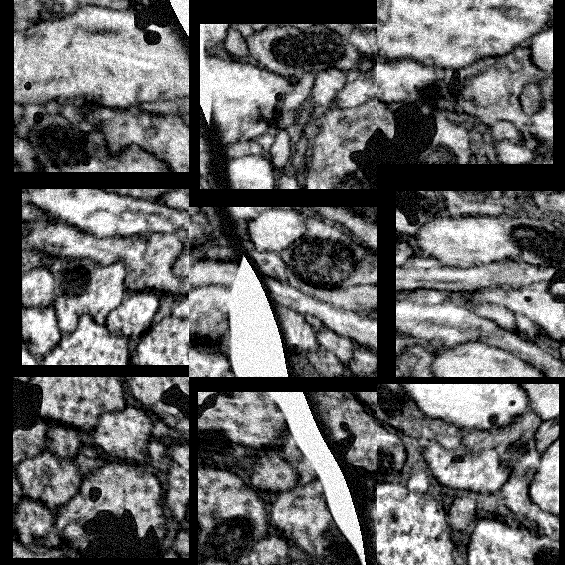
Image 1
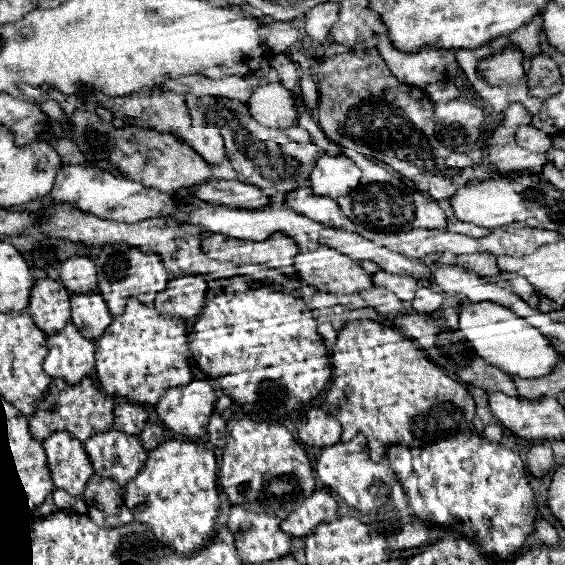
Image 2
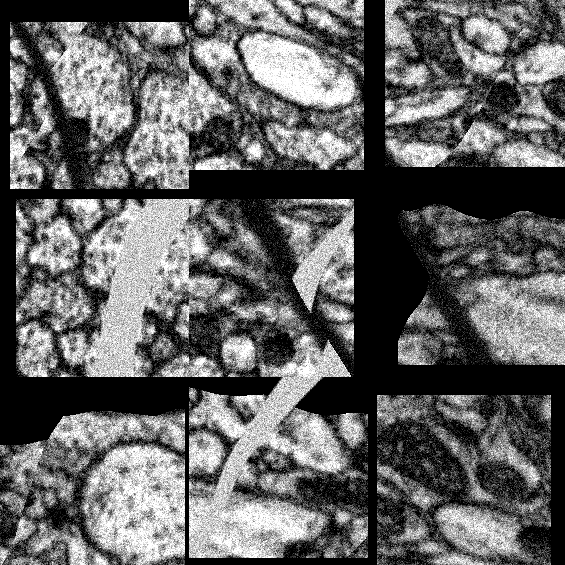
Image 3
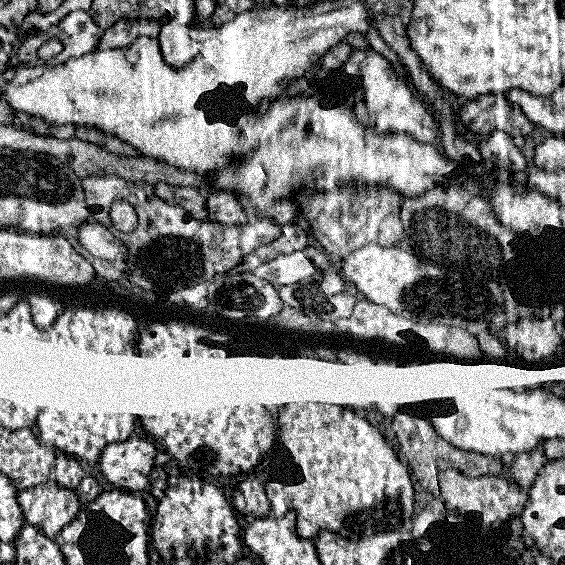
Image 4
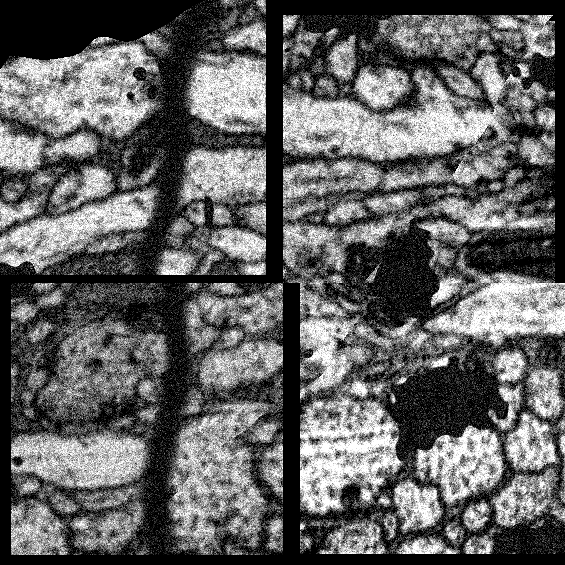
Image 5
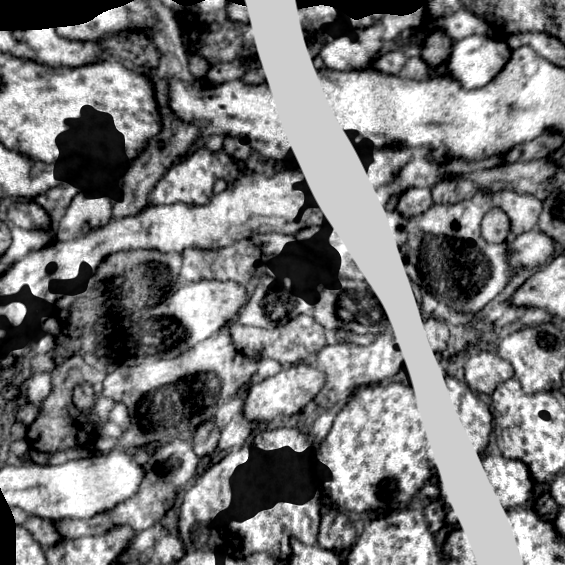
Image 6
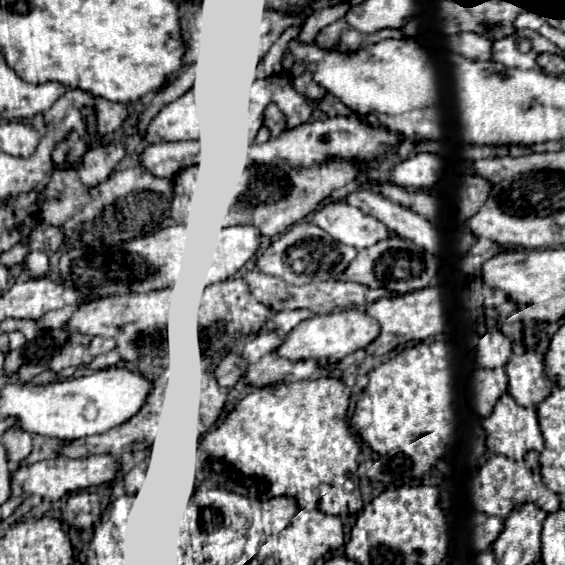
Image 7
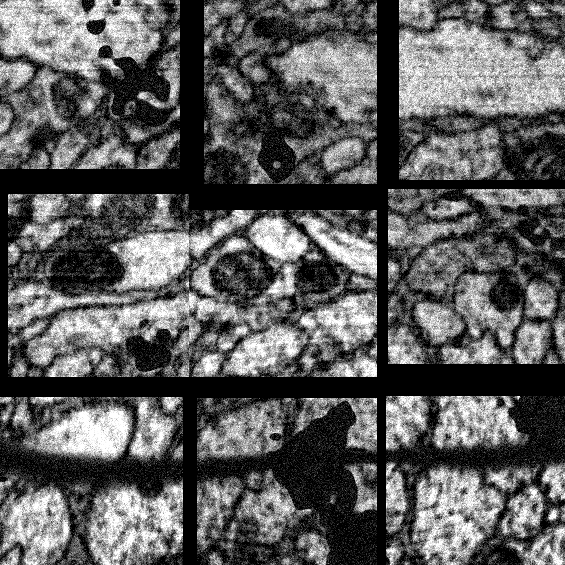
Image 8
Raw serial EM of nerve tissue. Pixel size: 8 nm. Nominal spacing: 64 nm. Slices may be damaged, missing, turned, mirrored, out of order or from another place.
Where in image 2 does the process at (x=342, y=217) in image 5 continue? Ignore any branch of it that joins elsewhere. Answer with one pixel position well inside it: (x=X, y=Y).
(x=273, y=105)

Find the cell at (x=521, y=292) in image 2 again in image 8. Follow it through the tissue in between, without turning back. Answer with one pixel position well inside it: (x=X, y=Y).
(x=65, y=372)

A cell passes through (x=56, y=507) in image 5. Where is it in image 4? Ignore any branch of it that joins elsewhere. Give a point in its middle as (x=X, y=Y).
(x=525, y=469)

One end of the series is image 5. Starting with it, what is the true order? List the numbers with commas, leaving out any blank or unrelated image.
5, 6, 4, 7, 8, 3, 1, 2

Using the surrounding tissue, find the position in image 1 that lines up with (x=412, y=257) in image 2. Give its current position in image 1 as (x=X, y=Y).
(x=349, y=315)

